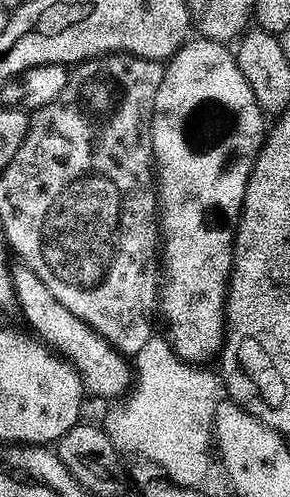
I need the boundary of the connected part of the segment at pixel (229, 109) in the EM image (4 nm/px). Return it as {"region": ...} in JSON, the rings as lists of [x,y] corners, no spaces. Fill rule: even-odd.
{"region":[[[195,40],[182,47],[165,66],[165,79],[155,96],[153,105],[153,157],[155,159],[155,182],[159,187],[159,225],[163,235],[163,285],[159,299],[159,310],[163,322],[169,325],[168,337],[173,349],[190,364],[209,364],[223,350],[223,339],[227,334],[227,295],[233,273],[233,247],[235,245],[235,223],[240,219],[241,209],[245,207],[245,193],[253,175],[257,158],[267,137],[266,115],[261,113],[255,100],[255,92],[251,92],[251,84],[239,68],[234,51],[228,45],[208,40]]]}

